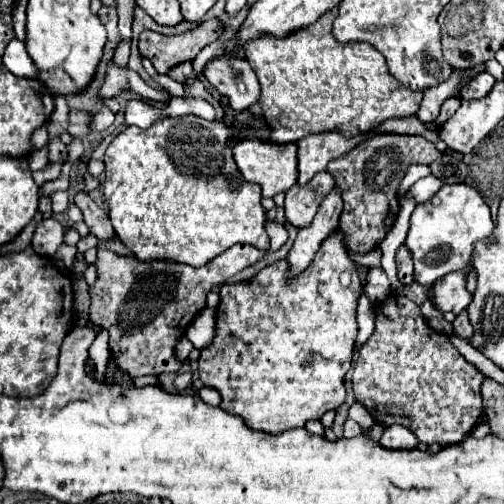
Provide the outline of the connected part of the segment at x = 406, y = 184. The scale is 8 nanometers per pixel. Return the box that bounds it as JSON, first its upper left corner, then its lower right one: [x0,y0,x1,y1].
[399,165,431,195]

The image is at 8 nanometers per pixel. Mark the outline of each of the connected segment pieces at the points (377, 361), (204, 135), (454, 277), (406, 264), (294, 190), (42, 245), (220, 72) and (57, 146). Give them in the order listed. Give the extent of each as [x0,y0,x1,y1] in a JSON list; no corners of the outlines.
[[353,293,485,445],[103,115,269,267],[433,269,471,315],[397,245,413,285],[285,173,335,227],[33,219,65,257],[203,53,259,109],[49,139,69,163]]

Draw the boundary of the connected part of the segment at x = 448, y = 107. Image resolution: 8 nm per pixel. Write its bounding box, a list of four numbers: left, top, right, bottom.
[435,97,461,125]

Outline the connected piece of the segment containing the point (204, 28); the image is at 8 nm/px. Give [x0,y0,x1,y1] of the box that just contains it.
[139,19,225,73]

